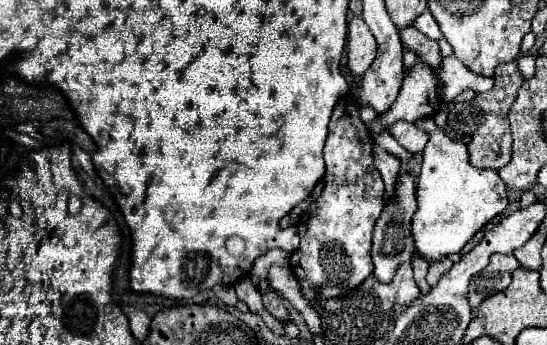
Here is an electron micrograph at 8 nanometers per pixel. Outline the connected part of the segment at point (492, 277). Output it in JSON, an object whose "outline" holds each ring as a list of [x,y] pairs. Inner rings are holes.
{"outline":[[[493,254],[489,266],[481,270],[477,276],[473,276],[469,282],[471,310],[477,310],[477,306],[485,298],[503,292],[511,284],[511,274],[517,268],[519,268],[519,260],[513,254]]]}

